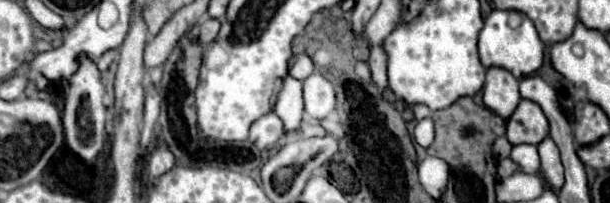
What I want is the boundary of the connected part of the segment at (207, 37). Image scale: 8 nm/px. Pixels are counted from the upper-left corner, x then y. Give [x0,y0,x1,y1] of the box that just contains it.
[199,19,219,43]

